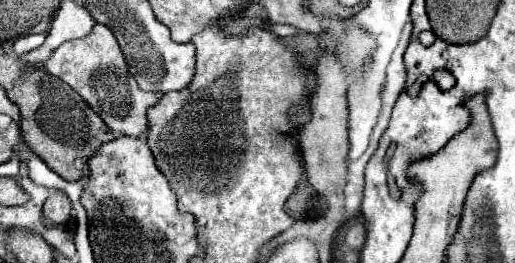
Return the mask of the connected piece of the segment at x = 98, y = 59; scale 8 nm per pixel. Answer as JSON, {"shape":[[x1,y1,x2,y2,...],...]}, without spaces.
{"shape":[[96,24,92,32,82,40,64,42,42,66,46,68,46,72,54,74,72,90,76,90,114,134,140,136,148,132,146,110,158,102,158,96,154,92,144,92,138,88,136,80,128,72,126,58,108,26]]}

